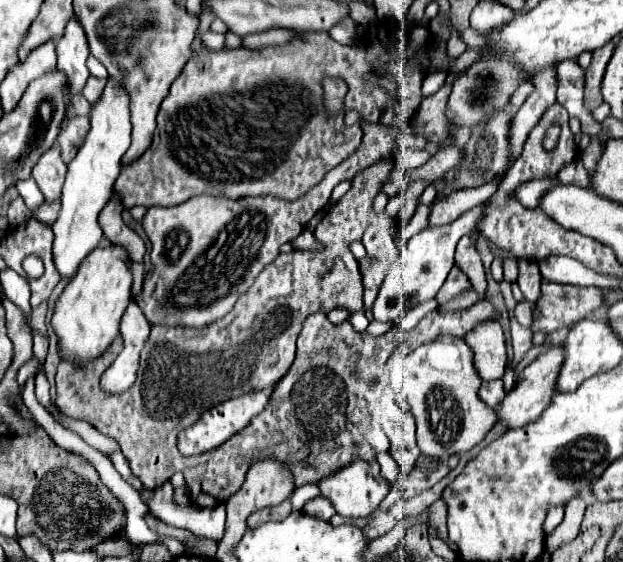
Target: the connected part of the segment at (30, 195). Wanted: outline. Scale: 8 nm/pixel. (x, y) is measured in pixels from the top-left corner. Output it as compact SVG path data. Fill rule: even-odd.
M28 178L24 182L16 182L16 190L24 198L24 202L26 202L26 206L30 210L38 208L44 202L44 196L40 194L40 190L38 190L38 186L36 186L36 182L32 178Z

